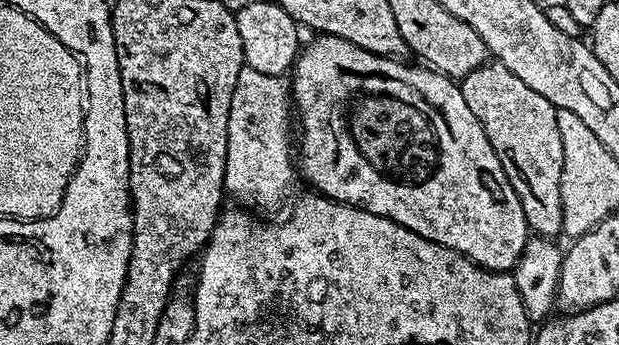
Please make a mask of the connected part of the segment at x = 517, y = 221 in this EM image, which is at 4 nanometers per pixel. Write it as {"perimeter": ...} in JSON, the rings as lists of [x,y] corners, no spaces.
{"perimeter":[[[320,35],[303,46],[291,70],[290,97],[294,102],[294,113],[300,116],[300,141],[298,137],[298,169],[313,185],[317,194],[326,196],[341,205],[355,205],[374,215],[388,217],[394,223],[414,231],[414,235],[422,235],[422,239],[430,239],[442,247],[450,247],[458,251],[466,259],[483,269],[493,269],[495,273],[506,273],[515,269],[519,263],[523,249],[530,238],[530,230],[526,223],[526,215],[522,211],[522,203],[518,203],[518,195],[514,195],[514,187],[510,187],[510,179],[506,179],[506,171],[502,171],[502,163],[490,147],[490,139],[486,139],[486,131],[482,131],[482,123],[474,119],[466,99],[462,99],[459,84],[444,73],[438,73],[423,64],[407,65],[409,62],[394,57],[374,55],[346,39]]]}

